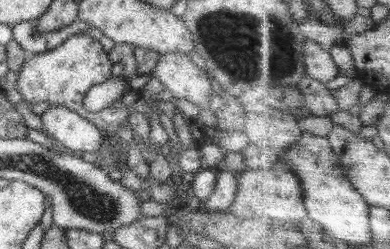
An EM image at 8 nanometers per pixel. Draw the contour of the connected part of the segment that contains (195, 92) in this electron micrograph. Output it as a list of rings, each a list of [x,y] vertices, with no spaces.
[[[168,52],[158,58],[152,72],[178,99],[188,100],[198,107],[208,107],[212,95],[212,76],[196,66],[189,55]]]

